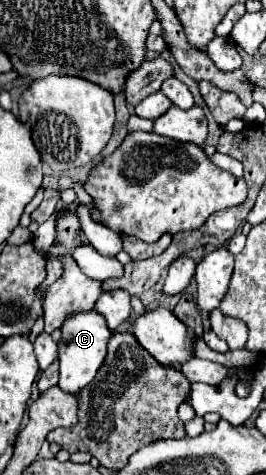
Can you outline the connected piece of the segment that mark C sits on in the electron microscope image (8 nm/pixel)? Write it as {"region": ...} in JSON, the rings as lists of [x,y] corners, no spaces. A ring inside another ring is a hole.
{"region":[[[95,310],[79,312],[79,316],[69,316],[61,332],[63,332],[63,338],[59,342],[57,386],[67,394],[79,394],[79,390],[85,388],[95,378],[99,366],[103,364],[105,354],[107,354],[107,340],[111,338],[111,332],[107,330],[107,324],[103,324],[103,318]]]}

